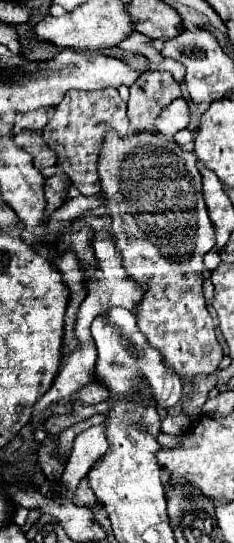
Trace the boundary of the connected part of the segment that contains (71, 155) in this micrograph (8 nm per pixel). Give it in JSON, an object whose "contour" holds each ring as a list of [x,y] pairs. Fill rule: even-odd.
{"contour":[[[117,88],[91,90],[91,92],[73,90],[71,94],[73,96],[67,94],[63,102],[57,108],[53,108],[51,118],[43,128],[43,138],[47,146],[57,154],[57,164],[63,166],[71,184],[75,184],[75,188],[83,196],[93,196],[101,192],[99,176],[97,176],[97,158],[105,130],[109,128],[117,130],[119,136],[129,134],[127,104],[121,100]]]}

